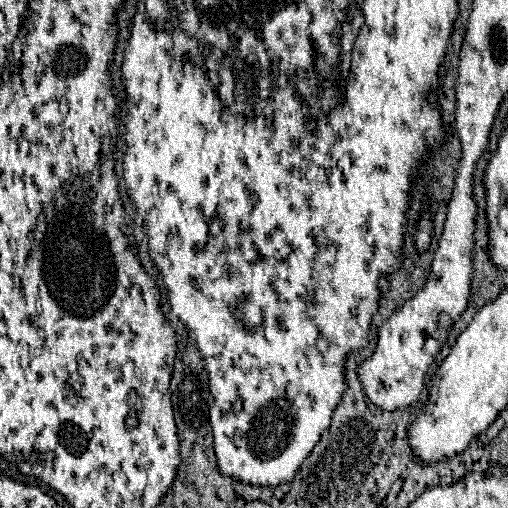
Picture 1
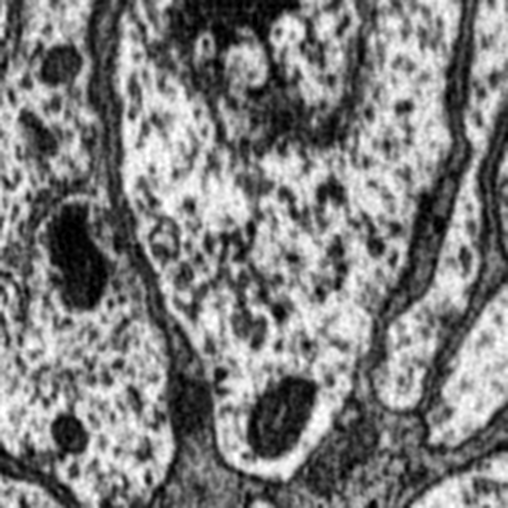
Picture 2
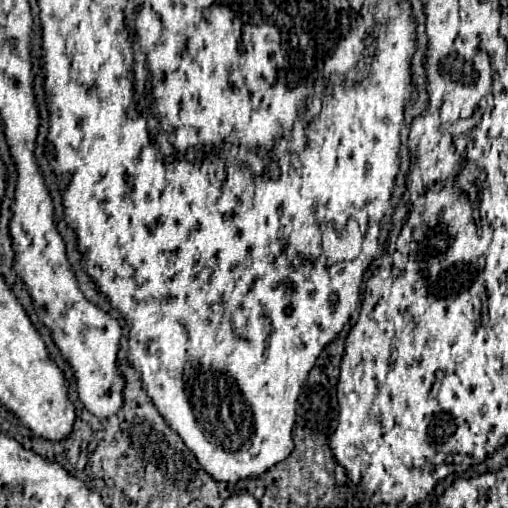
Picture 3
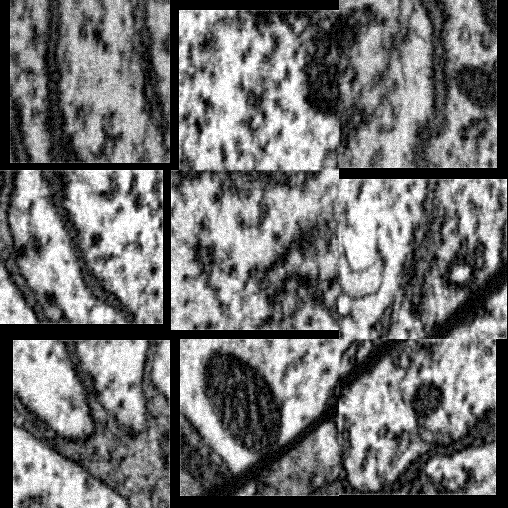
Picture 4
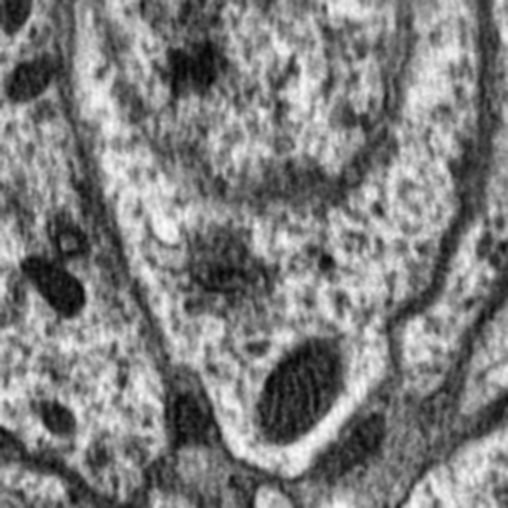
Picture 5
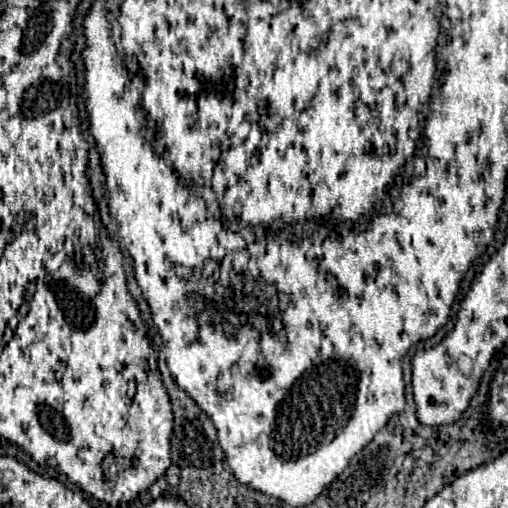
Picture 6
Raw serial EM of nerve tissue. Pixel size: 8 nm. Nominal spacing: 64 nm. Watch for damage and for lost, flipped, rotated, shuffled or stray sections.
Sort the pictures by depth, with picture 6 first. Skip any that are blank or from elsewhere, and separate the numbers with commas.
6, 5, 4, 3, 2, 1

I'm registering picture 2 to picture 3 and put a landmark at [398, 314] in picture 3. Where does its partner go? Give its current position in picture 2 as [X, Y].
[109, 314]

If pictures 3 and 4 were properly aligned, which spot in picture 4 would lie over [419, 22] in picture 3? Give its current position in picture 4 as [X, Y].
[425, 32]

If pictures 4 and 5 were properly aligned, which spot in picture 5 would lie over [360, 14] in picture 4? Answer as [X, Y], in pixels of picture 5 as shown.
[153, 6]

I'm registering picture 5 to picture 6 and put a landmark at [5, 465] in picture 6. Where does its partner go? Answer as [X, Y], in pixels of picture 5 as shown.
[1, 454]

